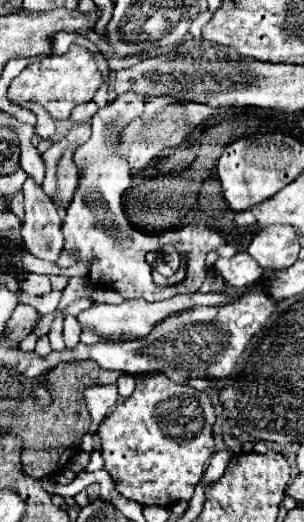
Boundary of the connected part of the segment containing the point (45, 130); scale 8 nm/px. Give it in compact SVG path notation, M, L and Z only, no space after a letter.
M26 103L22 105L26 109L30 109L37 115L37 123L35 125L36 133L44 140L52 140L55 134L55 125L53 119L46 110L38 103Z

